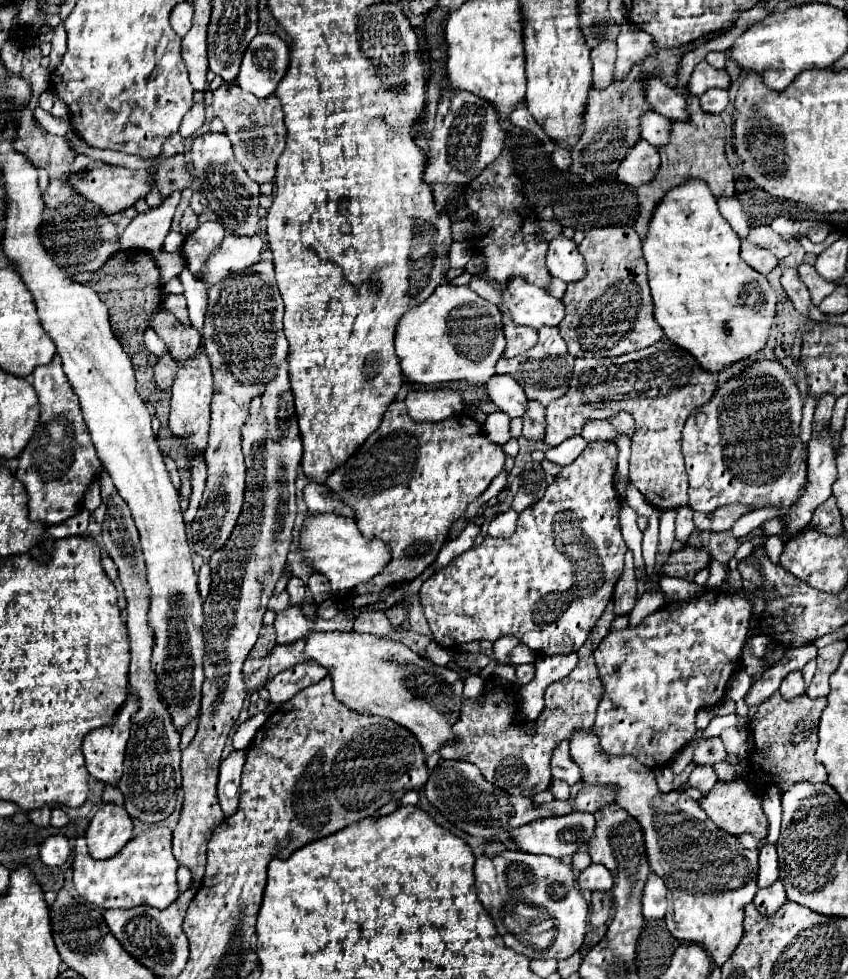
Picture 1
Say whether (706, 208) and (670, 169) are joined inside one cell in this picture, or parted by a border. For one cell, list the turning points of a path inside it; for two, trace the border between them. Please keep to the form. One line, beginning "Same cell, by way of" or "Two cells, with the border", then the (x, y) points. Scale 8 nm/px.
Two cells, with the border (654, 210), (657, 209), (657, 206), (672, 189), (686, 184), (689, 180), (701, 180), (703, 184), (708, 184), (710, 191), (716, 196), (717, 200)

